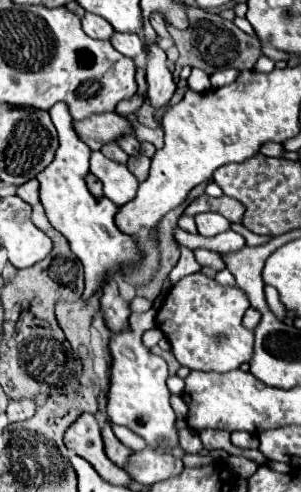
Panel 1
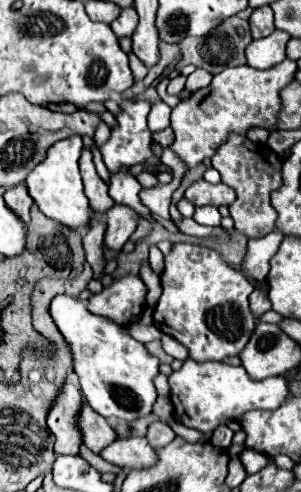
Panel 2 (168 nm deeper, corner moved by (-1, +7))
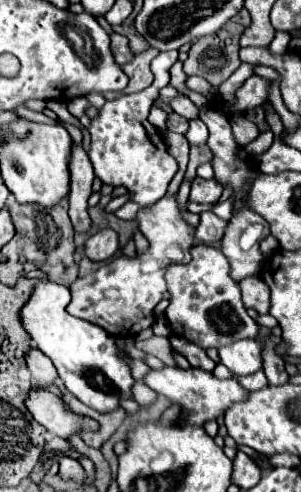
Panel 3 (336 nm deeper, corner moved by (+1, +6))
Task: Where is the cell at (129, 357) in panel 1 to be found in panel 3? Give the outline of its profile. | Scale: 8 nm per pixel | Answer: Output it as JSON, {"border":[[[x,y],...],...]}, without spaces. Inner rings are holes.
{"border":[[[40,281],[34,285],[24,309],[20,309],[20,323],[28,331],[36,347],[48,355],[64,381],[64,387],[76,395],[82,403],[96,411],[112,411],[120,405],[120,399],[132,397],[132,375],[126,359],[118,357],[114,337],[108,335],[102,327],[92,325],[84,319],[72,317],[66,311],[70,301],[70,291],[66,285],[54,281]]]}

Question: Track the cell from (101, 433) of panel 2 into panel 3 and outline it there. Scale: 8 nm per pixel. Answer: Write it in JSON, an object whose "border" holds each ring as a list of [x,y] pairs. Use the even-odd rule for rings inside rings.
{"border":[[[32,387],[24,399],[24,405],[40,425],[44,425],[48,431],[52,431],[54,435],[58,435],[62,439],[74,435],[76,429],[80,429],[82,425],[92,431],[98,429],[96,421],[74,415],[72,409],[68,405],[64,405],[64,401],[48,389]]]}

